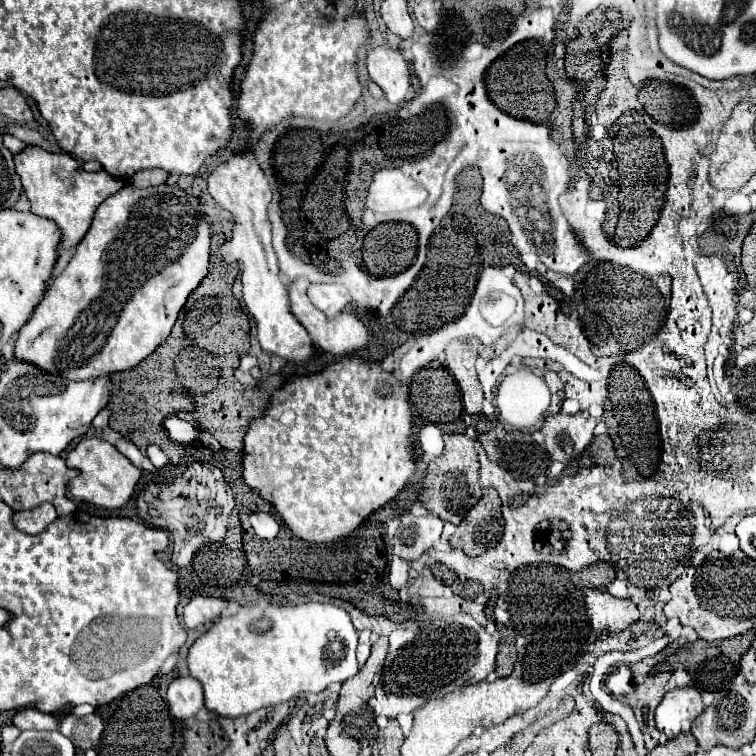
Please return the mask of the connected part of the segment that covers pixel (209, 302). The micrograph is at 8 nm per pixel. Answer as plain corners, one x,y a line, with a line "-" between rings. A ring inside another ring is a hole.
210,216
208,222
212,226
210,270
200,282
200,288
188,298
188,304
184,304
172,334
152,356
148,356
148,360
144,360
144,364
112,376
110,428
132,436
142,452
148,444
160,446
172,464
176,464
176,444
170,442
164,432
164,420
168,416
178,416
192,426
208,430
216,436
222,448
228,448
232,446
232,440
244,446
242,438
250,420
268,406
268,402
260,402
256,394
248,392
248,386
240,386
234,378
240,354
250,348
250,320
232,294
238,268
226,264
220,256
220,246
224,244
222,226
214,216
-
206,380
232,380
232,388
206,388

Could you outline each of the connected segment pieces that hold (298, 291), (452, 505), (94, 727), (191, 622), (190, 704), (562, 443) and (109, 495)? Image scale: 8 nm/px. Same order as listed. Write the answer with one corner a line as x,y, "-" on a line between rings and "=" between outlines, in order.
306,278
292,280
288,284
288,292
290,292
290,312
296,316
296,320
300,324
304,324
304,328
310,334
312,342
318,344
322,350
326,350
326,352
330,352
334,356
346,356
346,354
352,354
352,352
356,352
356,350
360,350
360,348
366,346
366,342
368,342
368,330
356,318
356,314
342,312
336,320
330,322
318,308
312,306
312,302
306,296
=
446,434
444,442
446,442
444,454
434,458
426,468
424,490
420,492
418,500
434,516
438,516
446,522
452,522
452,524
460,524
462,518
466,516
466,512
482,498
482,488
478,484
480,464
478,464
476,448
474,448
476,440
466,434
=
88,714
88,716
68,716
60,724
60,732
74,742
76,748
80,750
90,750
100,742
104,724
98,714
=
194,596
184,608
184,624
186,628
198,628
222,614
226,608
226,600
222,598
208,598
208,596
=
180,676
172,680
166,692
168,704
172,714
178,720
186,720
196,716
196,712
204,706
204,696
202,696
202,684
192,678
192,676
=
558,412
548,416
542,426
542,434
546,438
544,446
554,460
568,462
568,458
574,458
592,442
594,426
596,418
588,412
578,412
574,416
=
82,438
76,448
72,448
66,456
66,464
70,468
78,468
80,474
68,484
68,492
82,500
82,502
90,502
108,510
116,510
122,508
134,494
136,484
142,478
142,470
136,468
124,454
120,454
116,450
116,446
112,446
110,442
104,442
100,438

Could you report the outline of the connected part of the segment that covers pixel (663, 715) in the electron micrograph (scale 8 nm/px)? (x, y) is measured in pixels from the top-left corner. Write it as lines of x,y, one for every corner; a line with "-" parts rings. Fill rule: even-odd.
694,686
670,690
656,708
656,728
670,740
676,738
686,724
692,724
704,710
700,692

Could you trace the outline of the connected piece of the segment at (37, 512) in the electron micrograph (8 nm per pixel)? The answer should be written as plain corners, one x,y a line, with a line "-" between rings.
44,502
32,510
14,512
16,528
24,530
26,534
38,534
54,520
56,520
56,508
50,502

